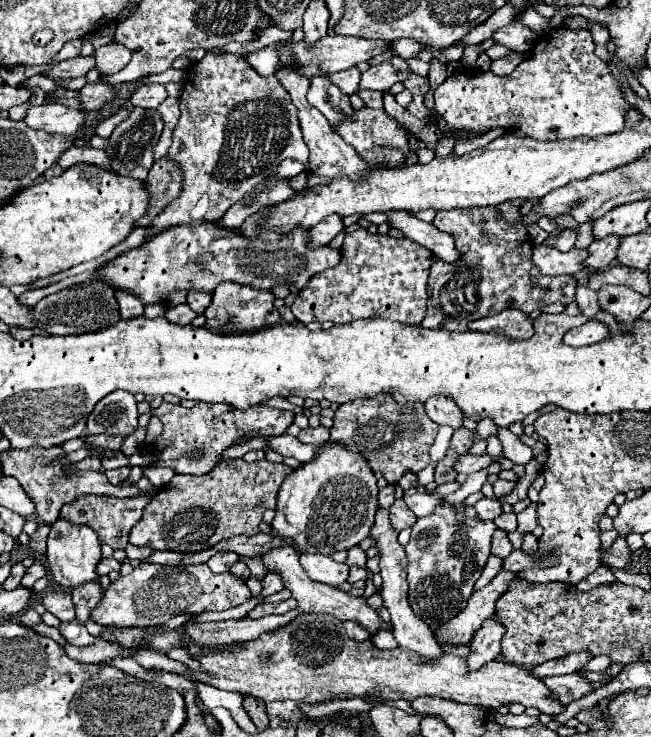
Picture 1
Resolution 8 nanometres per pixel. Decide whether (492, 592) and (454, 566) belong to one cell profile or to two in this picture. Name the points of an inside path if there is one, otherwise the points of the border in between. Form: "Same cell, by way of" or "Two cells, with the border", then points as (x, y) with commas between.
Two cells, with the border (438, 626), (443, 625), (443, 623), (449, 622), (455, 615), (458, 615), (466, 607), (467, 601), (471, 598), (471, 595), (474, 592)

